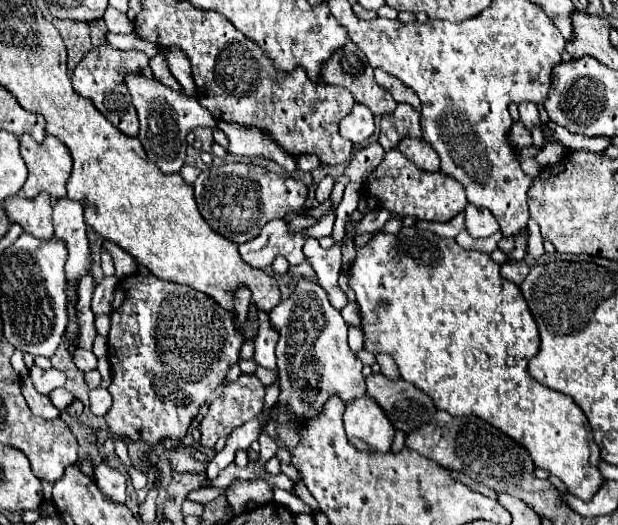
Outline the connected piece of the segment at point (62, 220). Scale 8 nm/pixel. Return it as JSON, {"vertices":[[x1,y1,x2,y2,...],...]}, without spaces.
{"vertices":[[63,198,57,202,57,206,53,208,53,228,55,228,55,238,63,240,67,250,69,250,69,256,67,256,67,264,65,264,65,274,67,274,67,316,69,316,69,322,67,322,67,330,65,330,65,336,67,336,67,350,69,354,73,356,73,352,77,350,77,340,79,340,79,320,77,320,77,284,79,280,91,270,91,262,93,262,93,256,91,256,91,246,89,246,89,240,87,240,87,234,85,234,85,220,83,220,83,208,79,202,75,200,69,200,69,198]]}

